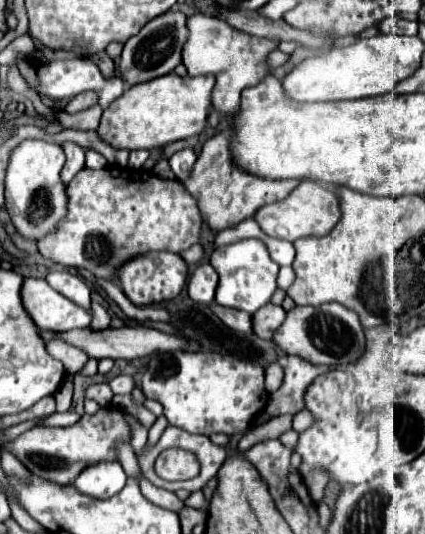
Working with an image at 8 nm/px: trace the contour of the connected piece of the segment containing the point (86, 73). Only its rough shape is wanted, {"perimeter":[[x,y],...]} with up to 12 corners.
{"perimeter":[[89,58],[37,68],[43,96],[61,100],[99,92],[107,108],[125,90]]}

